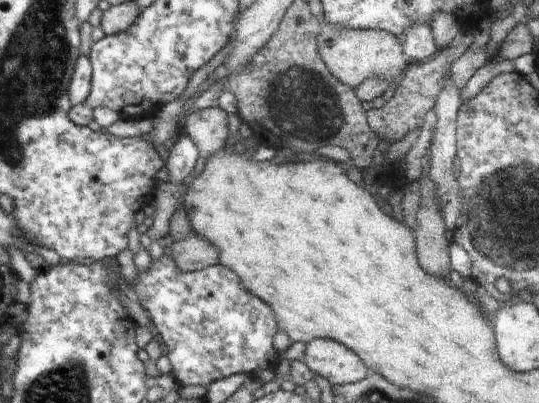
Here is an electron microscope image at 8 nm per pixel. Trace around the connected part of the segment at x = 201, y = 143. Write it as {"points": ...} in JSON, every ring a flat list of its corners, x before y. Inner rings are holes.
{"points":[[220,107,190,110,182,125,186,134,198,145,200,155,214,155,228,149,228,115]]}

